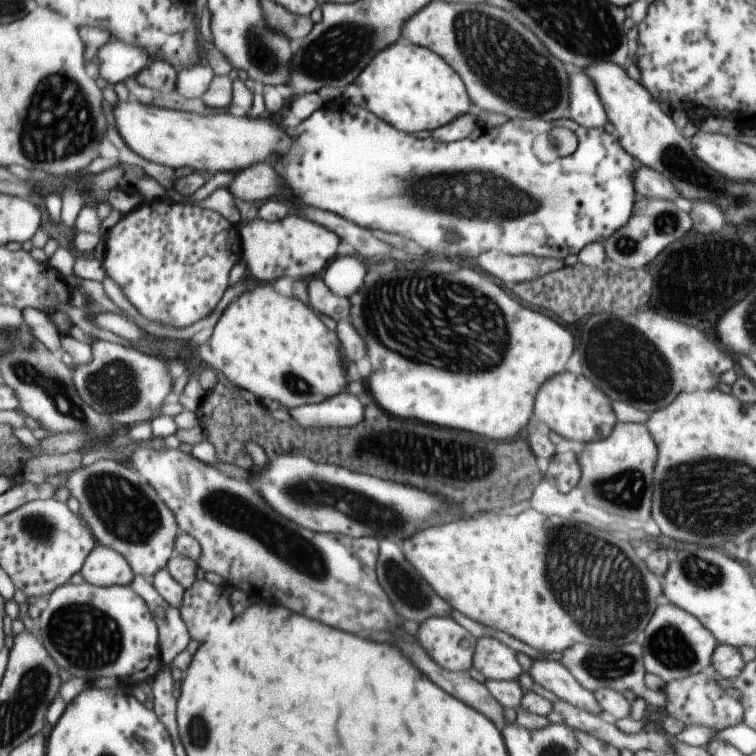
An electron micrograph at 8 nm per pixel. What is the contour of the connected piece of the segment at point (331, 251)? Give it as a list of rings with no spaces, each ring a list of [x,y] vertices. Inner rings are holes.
[[[291,214],[279,222],[264,222],[255,218],[253,221],[245,221],[240,224],[241,242],[245,242],[245,254],[243,260],[246,266],[246,276],[251,280],[275,280],[279,276],[313,276],[319,274],[325,264],[335,256],[335,248],[339,244],[339,238],[325,230],[321,224],[315,224],[307,217]]]

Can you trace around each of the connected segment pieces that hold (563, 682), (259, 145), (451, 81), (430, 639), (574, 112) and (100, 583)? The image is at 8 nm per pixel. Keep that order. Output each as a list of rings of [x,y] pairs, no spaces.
[[[533,660],[533,665],[527,672],[533,683],[547,689],[557,699],[574,705],[581,711],[587,711],[588,714],[605,717],[605,712],[602,712],[593,692],[582,688],[560,662]]]
[[[128,98],[127,102],[119,102],[116,105],[115,110],[113,110],[112,106],[112,113],[116,121],[116,128],[118,130],[118,133],[120,134],[121,139],[123,139],[123,141],[125,142],[125,145],[127,145],[129,149],[134,151],[136,154],[141,156],[141,158],[145,158],[145,160],[151,160],[151,162],[155,162],[155,164],[161,164],[161,166],[169,166],[169,168],[191,166],[191,168],[193,168],[193,170],[197,170],[197,172],[209,172],[209,174],[223,170],[237,170],[237,172],[240,172],[241,169],[247,169],[251,168],[251,166],[253,165],[257,165],[257,162],[259,162],[259,160],[265,160],[265,156],[267,156],[267,154],[269,154],[269,156],[275,156],[275,154],[277,154],[277,156],[281,156],[281,154],[285,154],[285,152],[288,152],[290,149],[292,149],[292,139],[287,138],[287,136],[283,134],[284,131],[282,130],[280,124],[274,123],[271,119],[269,120],[257,117],[251,119],[237,110],[232,111],[234,111],[233,114],[231,114],[231,112],[227,112],[226,114],[219,114],[218,116],[213,117],[200,116],[182,111],[163,109],[152,105],[143,105],[134,98]]]
[[[402,39],[377,53],[361,70],[360,76],[342,92],[341,99],[367,108],[389,126],[397,126],[397,130],[407,134],[440,129],[472,108],[465,83],[440,55],[428,47]]]
[[[430,617],[419,623],[418,644],[440,667],[449,671],[468,671],[476,639],[451,617]]]
[[[572,68],[568,71],[572,72],[569,76],[568,118],[585,129],[603,128],[608,124],[608,117],[597,95],[594,81],[581,69]]]
[[[99,544],[89,554],[81,572],[85,582],[97,587],[111,587],[128,585],[133,576],[131,570],[123,555]]]

